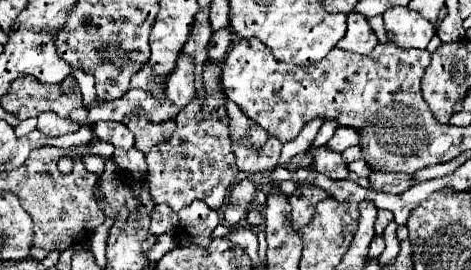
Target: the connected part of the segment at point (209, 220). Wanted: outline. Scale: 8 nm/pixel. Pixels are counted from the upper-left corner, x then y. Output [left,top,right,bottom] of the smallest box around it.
[175,201,221,247]

